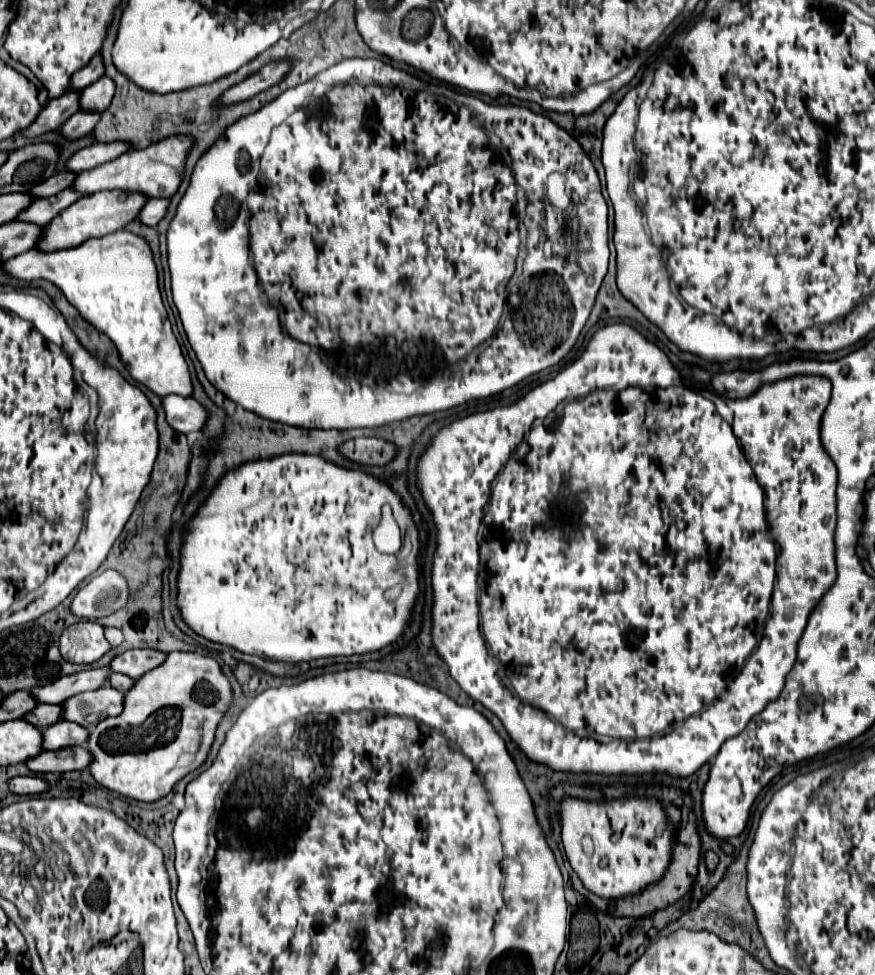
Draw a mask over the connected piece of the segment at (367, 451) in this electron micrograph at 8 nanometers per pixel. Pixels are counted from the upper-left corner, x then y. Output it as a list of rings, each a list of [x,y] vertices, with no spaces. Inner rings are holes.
[[[357,437],[343,441],[339,445],[339,453],[353,463],[387,465],[395,457],[395,445],[377,437]]]

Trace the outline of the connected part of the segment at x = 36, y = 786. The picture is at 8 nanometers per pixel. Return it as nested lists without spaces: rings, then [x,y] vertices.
[[[13,777],[9,781],[9,789],[17,795],[35,795],[49,791],[49,783],[43,777]]]

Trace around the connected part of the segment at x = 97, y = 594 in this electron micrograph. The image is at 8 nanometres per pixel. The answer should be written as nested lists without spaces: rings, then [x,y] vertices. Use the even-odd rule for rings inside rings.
[[[107,569],[93,577],[73,599],[71,611],[81,619],[99,619],[127,605],[129,585],[123,573]]]

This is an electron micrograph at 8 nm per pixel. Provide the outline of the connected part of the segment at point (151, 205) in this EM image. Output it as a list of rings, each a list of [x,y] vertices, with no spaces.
[[[155,197],[149,199],[147,205],[141,209],[139,219],[141,219],[145,225],[155,227],[155,225],[165,217],[169,203],[171,203],[171,199],[155,199]]]

